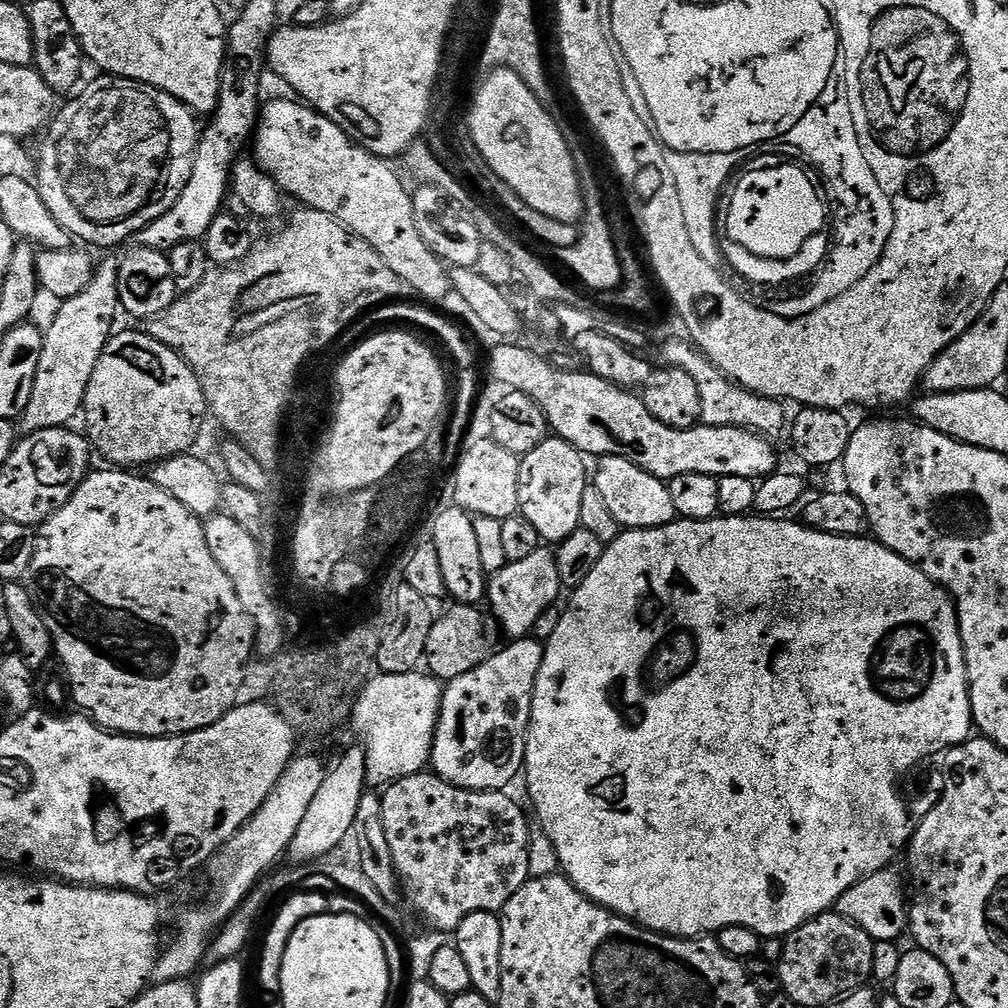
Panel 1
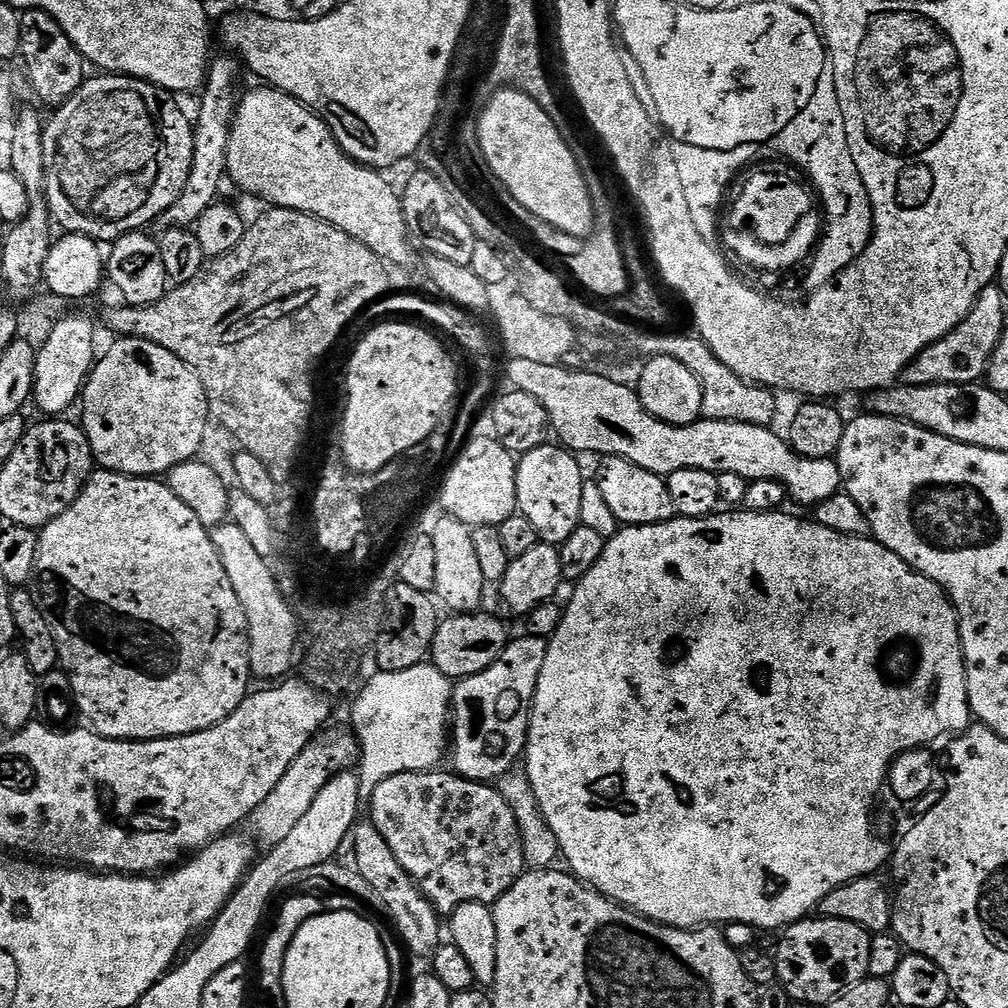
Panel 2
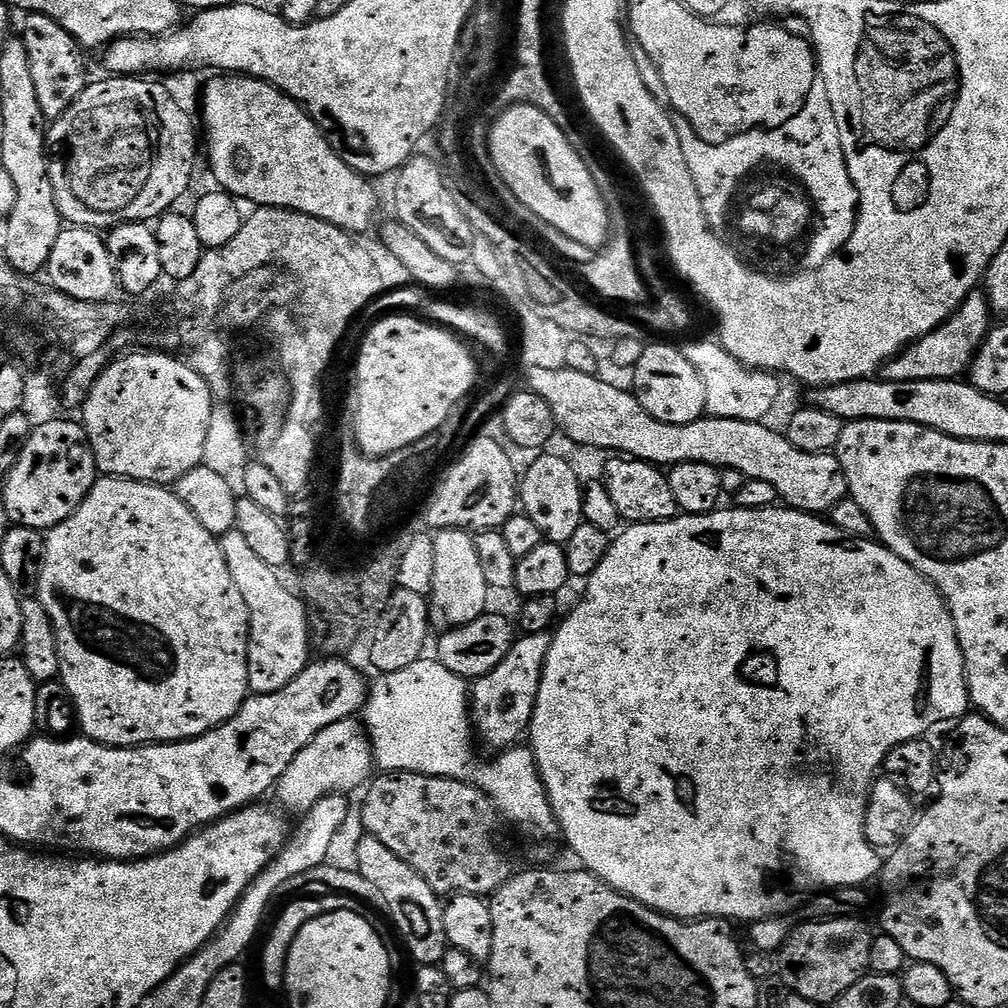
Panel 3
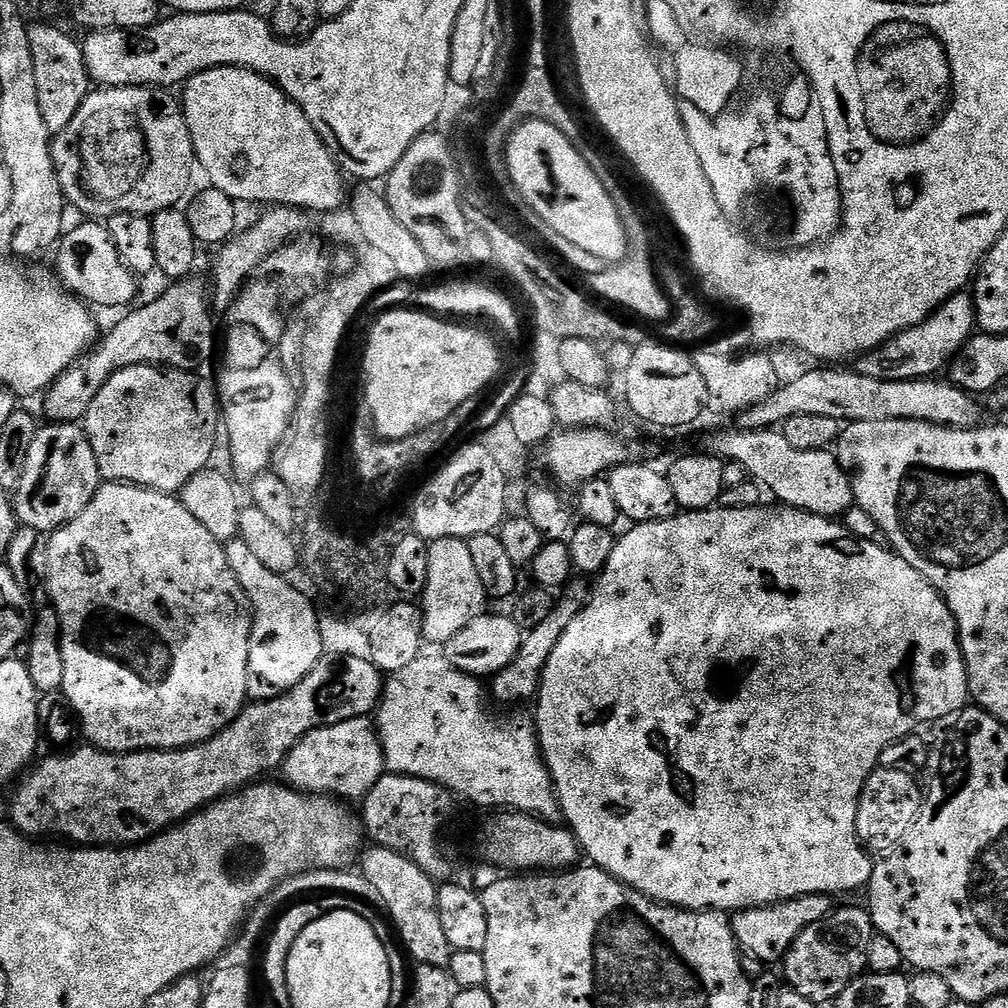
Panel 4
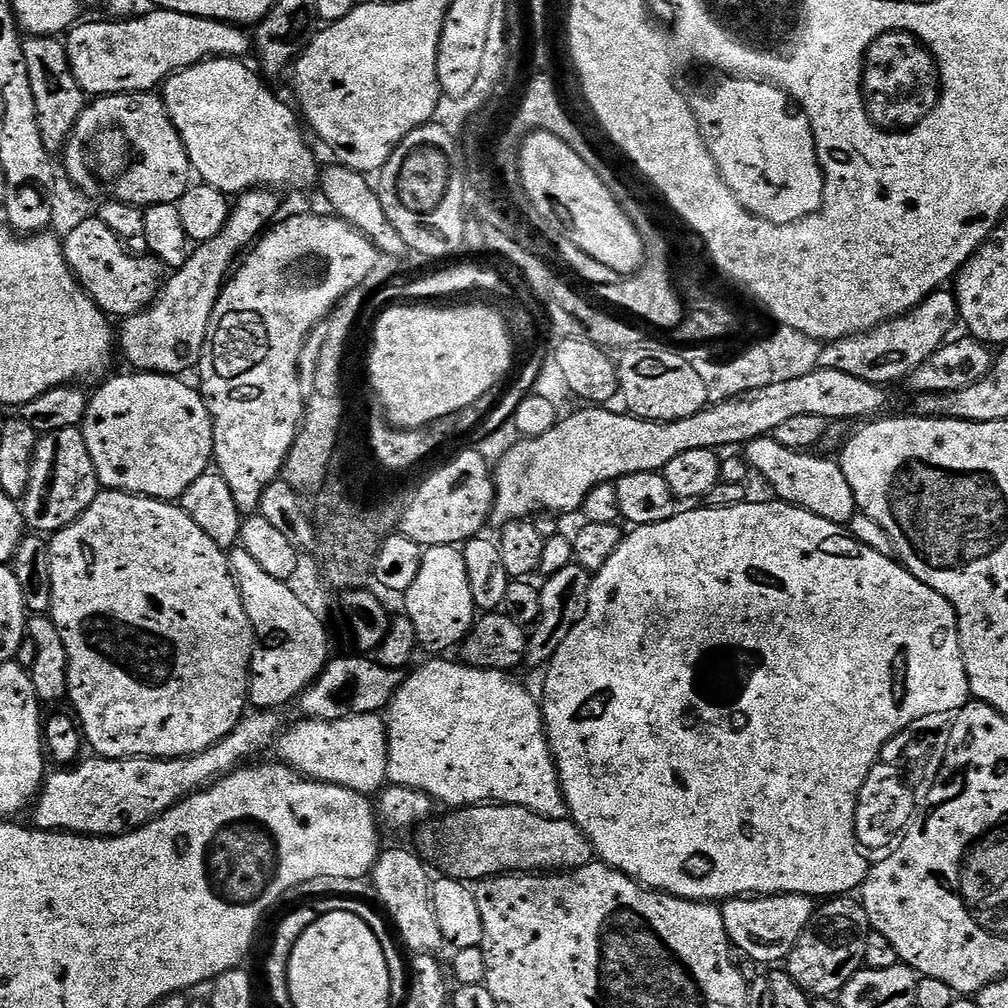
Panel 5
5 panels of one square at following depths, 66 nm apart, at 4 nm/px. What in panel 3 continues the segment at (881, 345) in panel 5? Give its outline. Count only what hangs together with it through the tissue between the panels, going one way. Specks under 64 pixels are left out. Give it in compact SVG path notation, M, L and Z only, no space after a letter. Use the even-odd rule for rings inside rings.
M980 290L972 291L968 293L966 299L960 301L960 305L945 324L938 325L930 334L918 338L884 364L883 379L890 382L959 380L971 369L972 360L984 339L988 337L993 324L994 313L988 304L987 295Z

